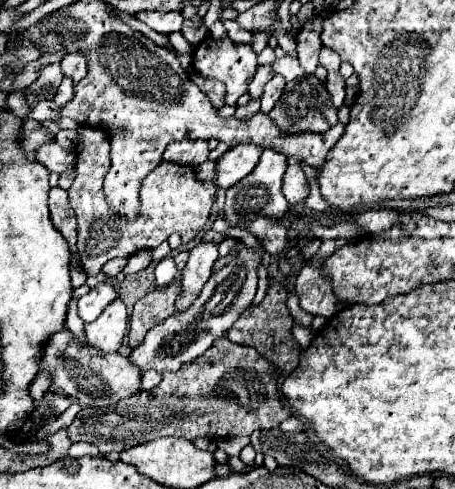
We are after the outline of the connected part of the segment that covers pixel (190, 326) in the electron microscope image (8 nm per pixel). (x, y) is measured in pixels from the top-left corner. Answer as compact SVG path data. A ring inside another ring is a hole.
M242 246L240 250L232 250L236 258L226 264L226 268L218 270L202 288L198 298L192 306L188 306L182 312L174 312L164 322L156 324L146 336L140 346L136 346L128 360L140 368L140 372L146 372L154 368L158 374L164 372L176 372L182 364L194 360L198 354L206 352L216 338L228 332L228 328L238 320L238 316L252 304L256 294L256 268L262 260L262 250L250 250Z

